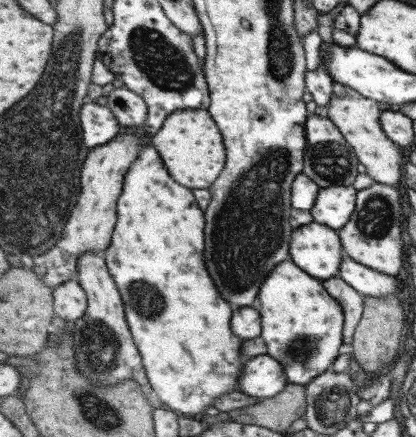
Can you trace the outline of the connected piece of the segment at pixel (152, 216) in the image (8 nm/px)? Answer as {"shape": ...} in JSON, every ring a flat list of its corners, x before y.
{"shape":[[145,146,125,175,126,194,122,194,122,202,118,202,118,230,104,258,110,275,126,298,129,327,155,394,165,408,181,415,203,414,218,396,237,390,246,362,242,356,244,341,234,334,231,326,230,303,220,296,204,262,206,218,192,190,178,184,168,174,156,147]]}

